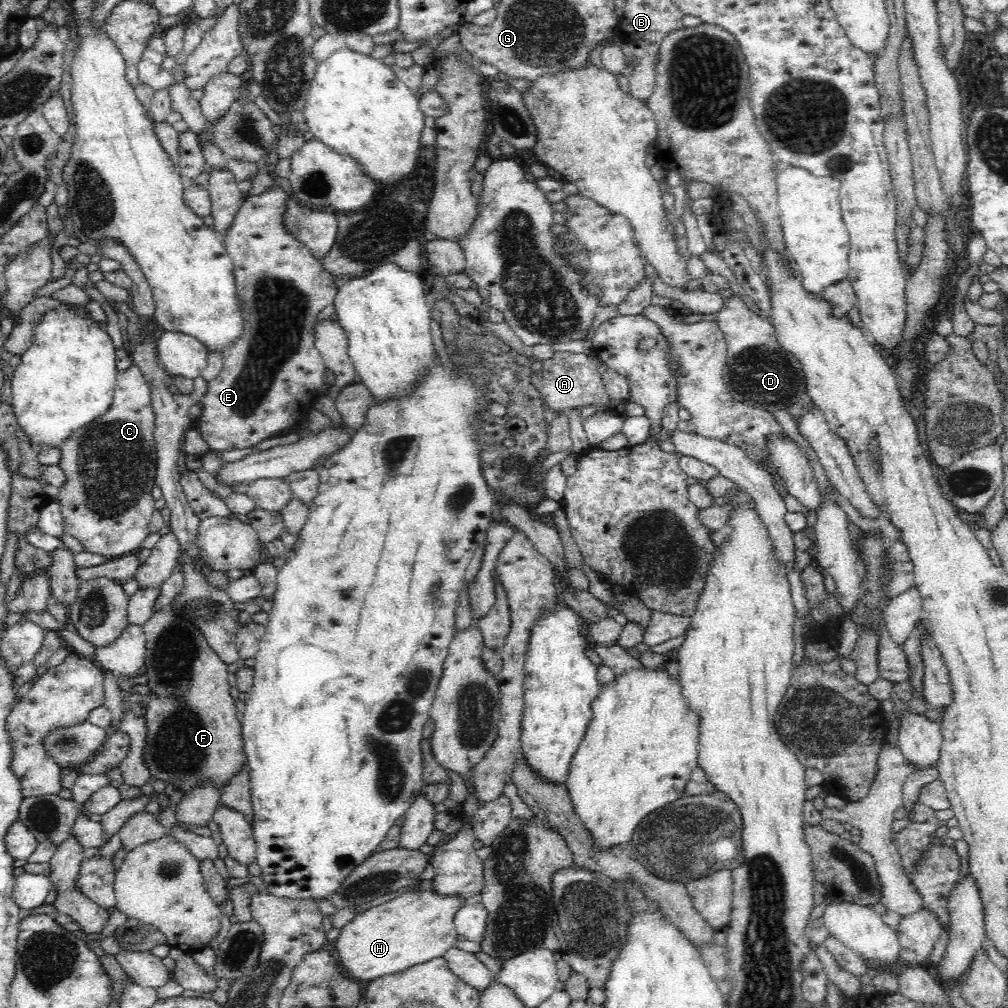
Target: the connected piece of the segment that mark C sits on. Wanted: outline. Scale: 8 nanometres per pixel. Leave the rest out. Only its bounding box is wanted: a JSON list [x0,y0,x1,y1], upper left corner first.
[57,365,157,557]

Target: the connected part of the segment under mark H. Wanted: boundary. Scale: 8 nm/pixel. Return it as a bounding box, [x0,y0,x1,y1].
[331,890,466,982]

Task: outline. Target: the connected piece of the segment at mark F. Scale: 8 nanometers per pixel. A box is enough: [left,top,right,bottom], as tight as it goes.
[142,604,247,795]

